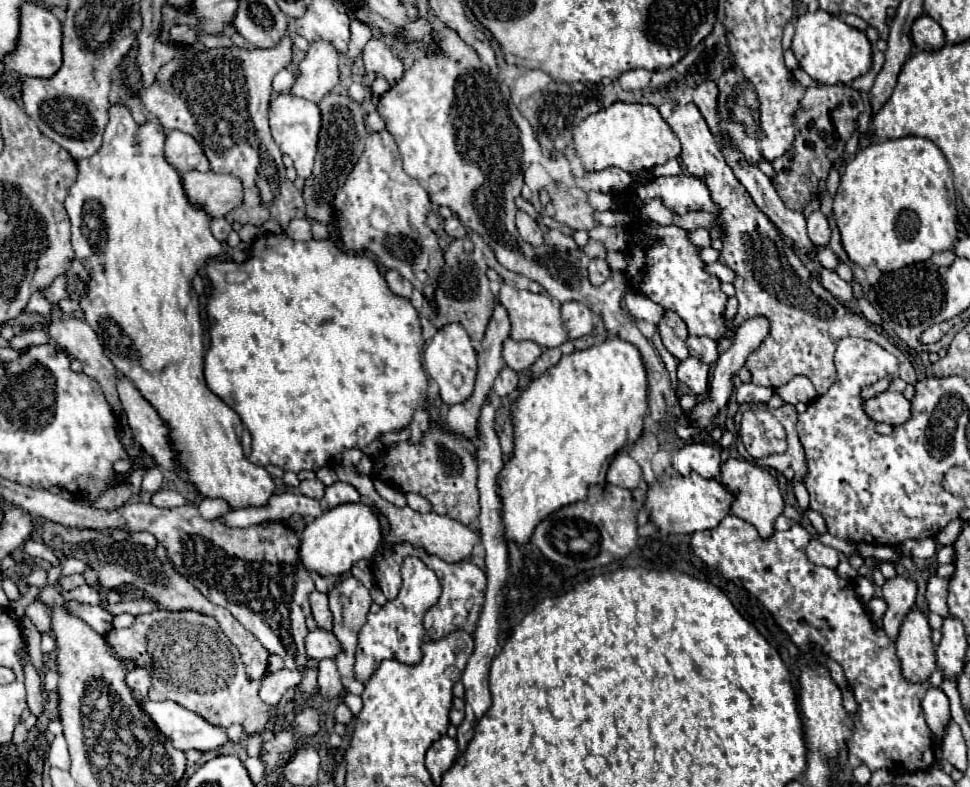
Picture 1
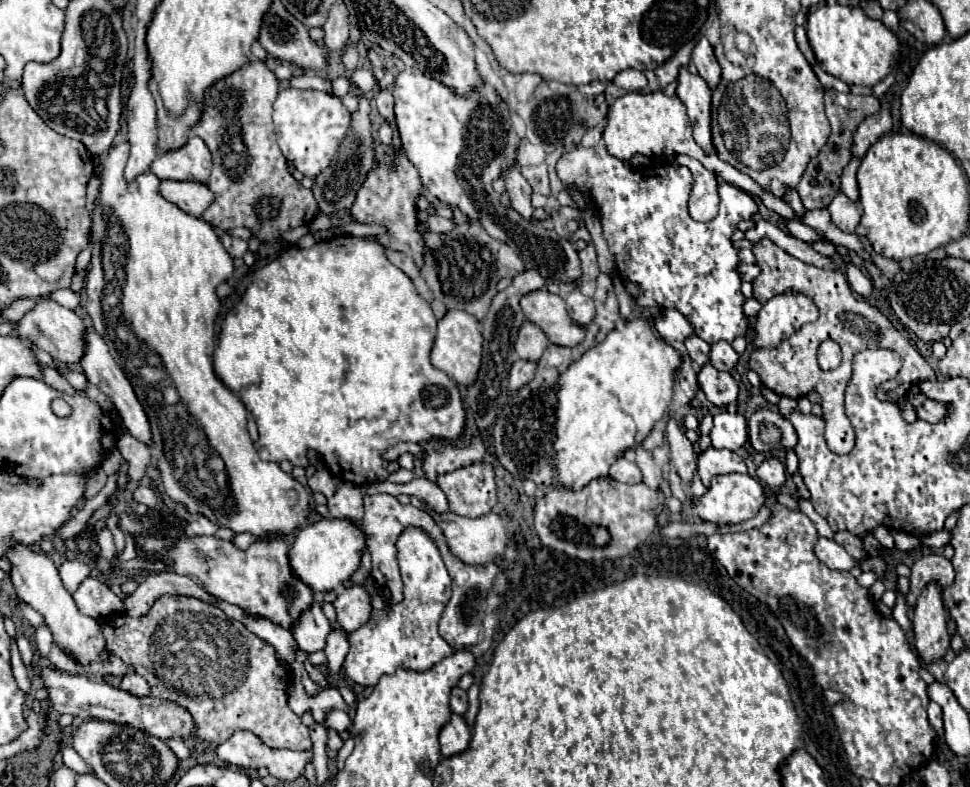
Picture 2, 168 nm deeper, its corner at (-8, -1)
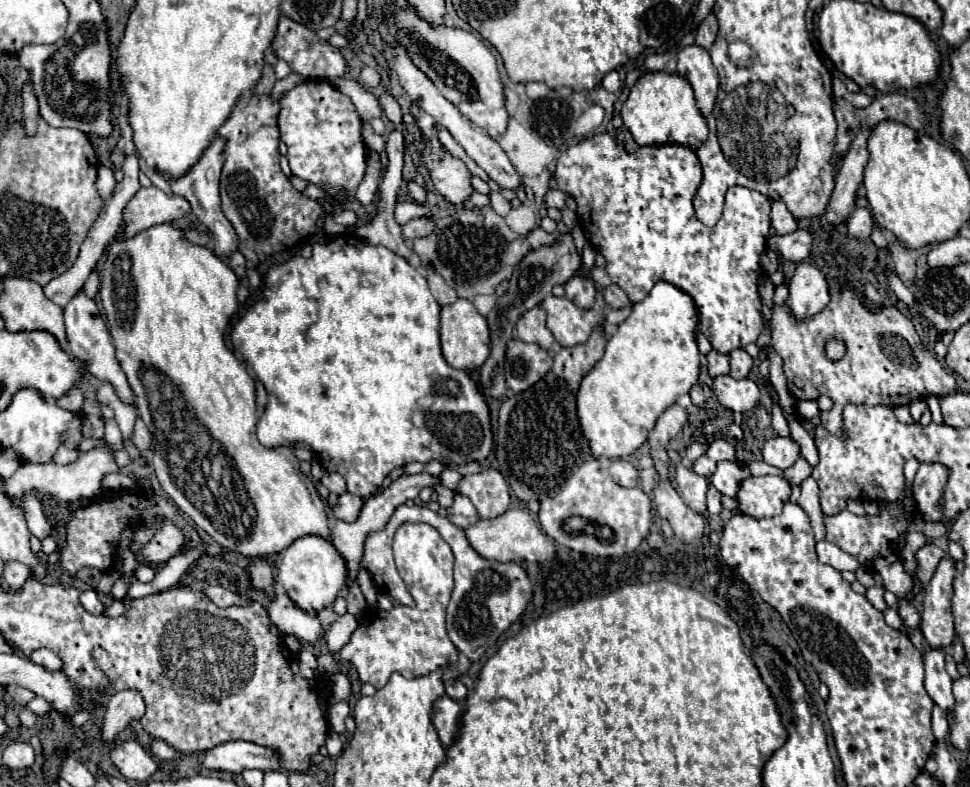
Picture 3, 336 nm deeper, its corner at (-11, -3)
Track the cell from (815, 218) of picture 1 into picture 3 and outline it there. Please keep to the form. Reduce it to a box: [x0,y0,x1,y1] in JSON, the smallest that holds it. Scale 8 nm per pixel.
[847,208,875,240]

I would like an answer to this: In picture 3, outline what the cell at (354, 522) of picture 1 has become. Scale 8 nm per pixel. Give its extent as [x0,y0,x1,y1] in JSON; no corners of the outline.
[275,536,347,614]

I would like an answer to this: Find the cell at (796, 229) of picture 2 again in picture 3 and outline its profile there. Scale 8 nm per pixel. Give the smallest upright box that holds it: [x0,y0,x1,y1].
[771,200,797,234]

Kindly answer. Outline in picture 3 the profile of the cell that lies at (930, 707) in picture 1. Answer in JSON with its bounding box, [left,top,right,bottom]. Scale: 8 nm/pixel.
[933,708,949,740]

